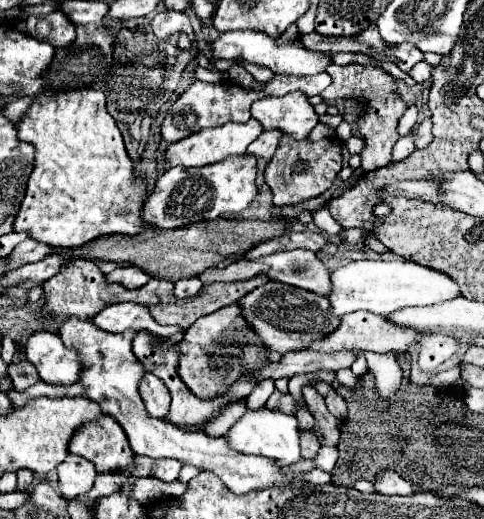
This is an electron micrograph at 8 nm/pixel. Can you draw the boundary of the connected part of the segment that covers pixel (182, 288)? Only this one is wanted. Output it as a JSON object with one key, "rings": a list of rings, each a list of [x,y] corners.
{"rings":[[[189,277],[189,279],[179,279],[175,283],[175,293],[179,299],[185,299],[185,297],[193,297],[201,291],[201,283],[195,279],[195,277]]]}

